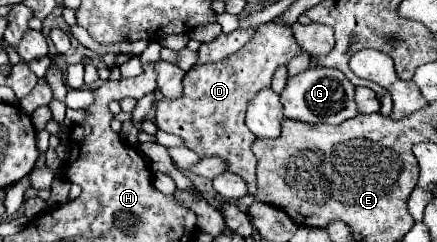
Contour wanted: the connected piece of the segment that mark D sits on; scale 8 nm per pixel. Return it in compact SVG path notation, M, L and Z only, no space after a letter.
M272 21L258 27L256 35L228 59L188 71L180 99L162 99L156 103L158 129L182 137L186 147L202 157L218 155L226 159L230 171L242 175L248 183L248 191L256 193L256 155L252 153L256 137L244 125L246 107L262 87L270 87L274 71L280 65L288 65L298 55L302 55L302 49L290 27L280 27Z

